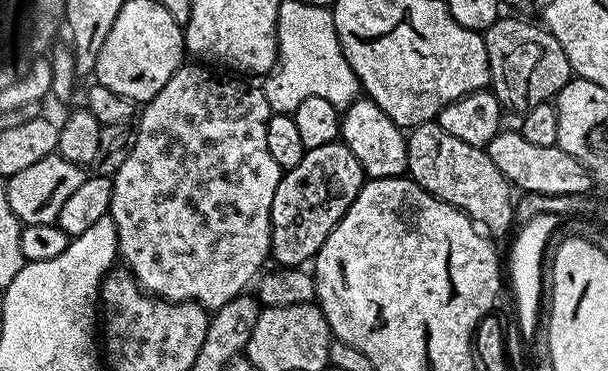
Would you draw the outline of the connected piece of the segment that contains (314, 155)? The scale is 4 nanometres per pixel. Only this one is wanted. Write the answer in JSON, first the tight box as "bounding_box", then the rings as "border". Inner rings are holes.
{"bounding_box":[271,140,366,267],"border":[[[340,140],[324,147],[305,149],[302,163],[287,170],[274,191],[271,260],[280,267],[300,267],[311,262],[326,243],[330,231],[346,215],[366,180],[362,164]],[[308,261],[308,262],[304,262]]]}

